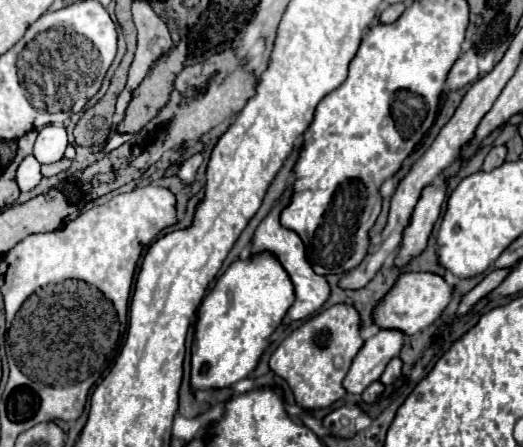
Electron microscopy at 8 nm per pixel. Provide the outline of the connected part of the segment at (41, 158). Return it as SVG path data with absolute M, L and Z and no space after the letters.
M50 124L38 130L38 138L34 144L34 156L40 164L50 164L64 156L66 146L68 146L68 138L66 138L64 126Z

